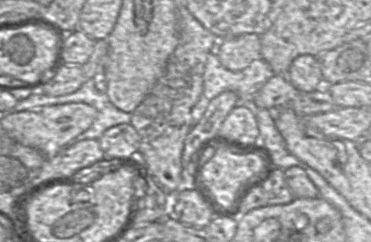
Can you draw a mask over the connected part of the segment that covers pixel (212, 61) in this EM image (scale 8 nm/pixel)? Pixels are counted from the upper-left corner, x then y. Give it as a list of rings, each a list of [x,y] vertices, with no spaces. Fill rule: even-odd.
[[[216,36],[208,54],[203,75],[203,92],[192,108],[193,125],[200,121],[210,101],[222,92],[235,92],[239,104],[252,105],[256,93],[274,75],[270,65],[262,58],[241,71],[230,71],[223,67],[218,54],[224,40],[225,38]]]

